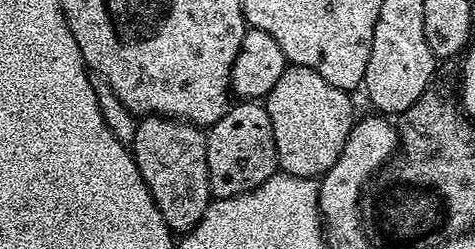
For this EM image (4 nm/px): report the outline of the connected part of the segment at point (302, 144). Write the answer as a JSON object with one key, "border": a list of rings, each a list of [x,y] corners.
{"border":[[[285,66],[266,97],[270,125],[274,125],[276,161],[283,174],[316,179],[329,171],[338,161],[346,137],[350,137],[354,122],[352,98],[349,92],[330,85],[326,77],[318,77],[314,69]]]}

